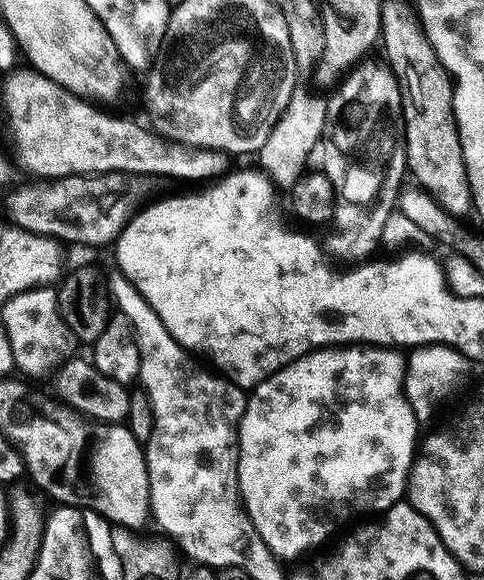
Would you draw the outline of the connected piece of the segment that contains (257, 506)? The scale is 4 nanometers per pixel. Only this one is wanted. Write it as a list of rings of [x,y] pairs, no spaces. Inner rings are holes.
[[[342,346],[339,348],[312,348],[298,360],[283,366],[266,380],[262,380],[247,395],[244,415],[240,417],[240,455],[238,456],[238,484],[243,513],[252,521],[260,539],[268,545],[270,552],[281,560],[300,558],[307,550],[320,546],[339,526],[347,524],[359,514],[383,515],[396,502],[405,497],[408,488],[408,473],[418,453],[416,425],[418,419],[404,394],[404,372],[406,358],[399,349],[383,346]]]

